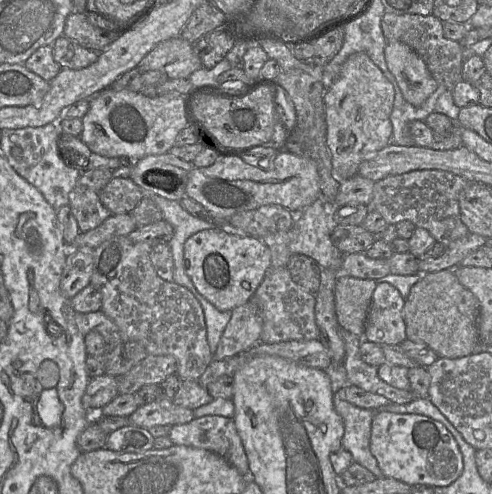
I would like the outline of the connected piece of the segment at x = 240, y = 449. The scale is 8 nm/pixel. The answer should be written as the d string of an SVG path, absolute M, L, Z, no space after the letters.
M206 415L173 425L167 437L176 445L201 448L224 458L245 478L250 477L248 459L232 418Z

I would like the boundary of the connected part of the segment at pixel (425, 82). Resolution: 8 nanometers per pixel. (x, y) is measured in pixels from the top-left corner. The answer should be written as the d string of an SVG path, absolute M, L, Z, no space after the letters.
M388 40L384 55L403 97L411 105L421 106L439 86L422 58L405 43Z

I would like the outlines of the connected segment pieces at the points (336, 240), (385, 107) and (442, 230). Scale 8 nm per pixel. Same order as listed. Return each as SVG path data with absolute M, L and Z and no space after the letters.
M334 225L331 241L341 253L350 254L365 253L375 239L362 225Z
M364 52L350 55L340 74L324 93L326 141L331 153L333 175L346 180L357 175L360 163L391 143L390 115L395 90L381 69Z
M438 169L414 170L389 176L375 182L372 200L367 205L368 211L378 212L392 225L410 221L416 227L426 229L436 241L447 247L470 233L461 220L459 208L459 195L468 183L461 176Z

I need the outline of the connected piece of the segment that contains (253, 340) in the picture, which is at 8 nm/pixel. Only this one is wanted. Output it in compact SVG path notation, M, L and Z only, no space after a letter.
M253 301L234 308L221 335L214 360L224 360L245 352L260 342L262 317Z

